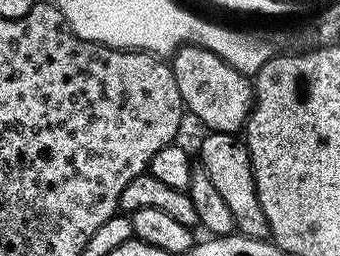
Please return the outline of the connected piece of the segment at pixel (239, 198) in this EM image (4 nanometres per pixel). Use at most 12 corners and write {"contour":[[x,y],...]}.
{"contour":[[206,134],[201,168],[244,237],[266,238],[251,156],[238,136]]}

